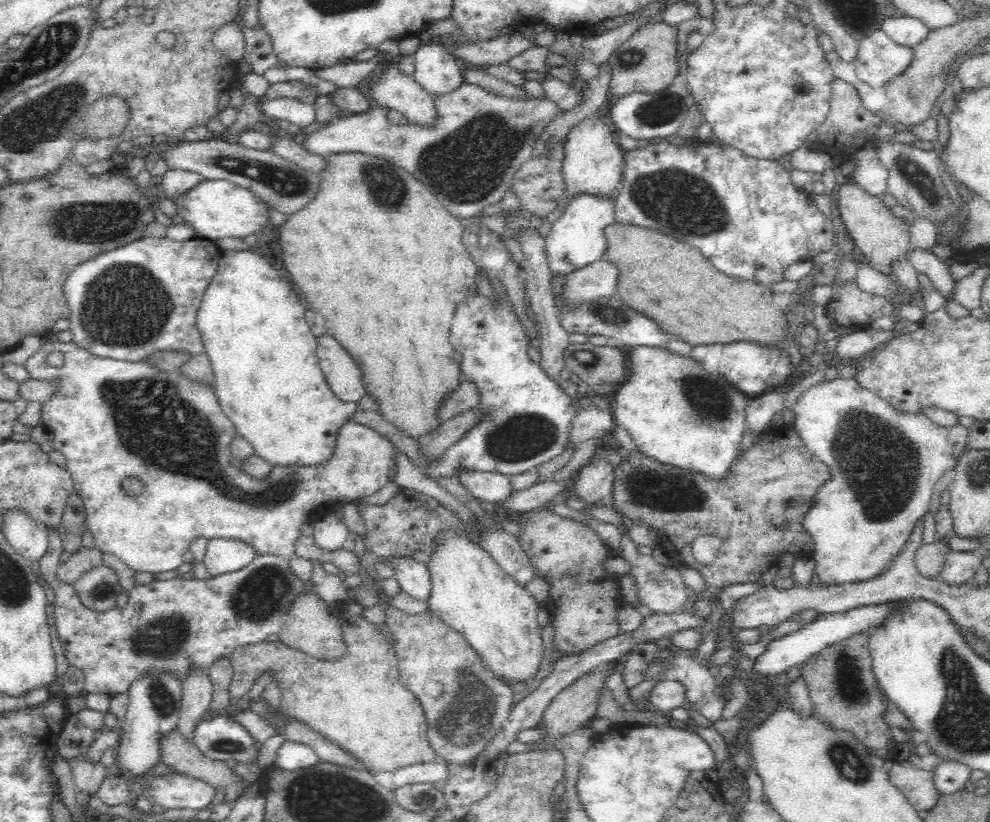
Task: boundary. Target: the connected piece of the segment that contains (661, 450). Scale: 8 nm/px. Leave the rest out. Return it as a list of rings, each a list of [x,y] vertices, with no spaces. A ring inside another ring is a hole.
[[[625,347],[629,373],[622,386],[609,398],[616,425],[624,427],[637,450],[662,464],[702,473],[720,480],[740,450],[740,441],[748,430],[746,404],[750,397],[730,384],[720,372],[707,372],[702,364],[688,355],[678,355],[666,348]]]

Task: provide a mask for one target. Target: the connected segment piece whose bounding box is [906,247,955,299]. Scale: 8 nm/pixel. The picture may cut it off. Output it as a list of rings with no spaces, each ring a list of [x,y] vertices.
[[[913,248],[907,252],[906,260],[918,271],[928,277],[932,286],[940,291],[946,298],[951,299],[955,290],[955,281],[953,280],[948,265],[940,261],[930,250]]]

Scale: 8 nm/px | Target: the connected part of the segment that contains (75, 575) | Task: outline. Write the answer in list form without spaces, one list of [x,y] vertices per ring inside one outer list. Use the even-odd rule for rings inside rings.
[[[83,546],[75,553],[69,554],[67,561],[59,563],[54,568],[54,574],[62,582],[73,584],[84,572],[88,572],[90,568],[96,568],[103,564],[102,554],[103,552],[96,546],[92,548]]]

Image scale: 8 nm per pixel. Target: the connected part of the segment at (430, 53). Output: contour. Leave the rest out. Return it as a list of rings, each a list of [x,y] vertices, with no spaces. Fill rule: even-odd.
[[[439,37],[430,42],[421,41],[413,54],[413,77],[433,96],[455,91],[463,83],[463,76],[456,58],[448,52],[447,43]]]

